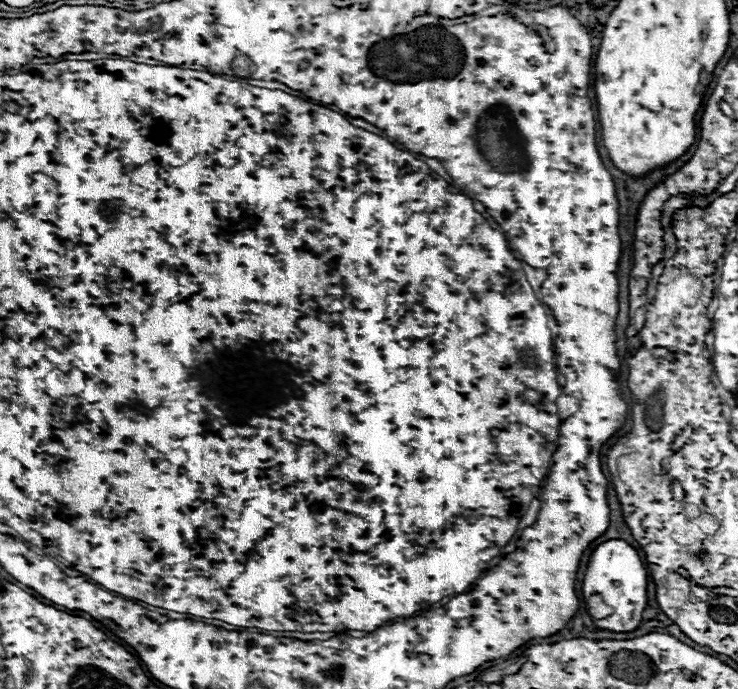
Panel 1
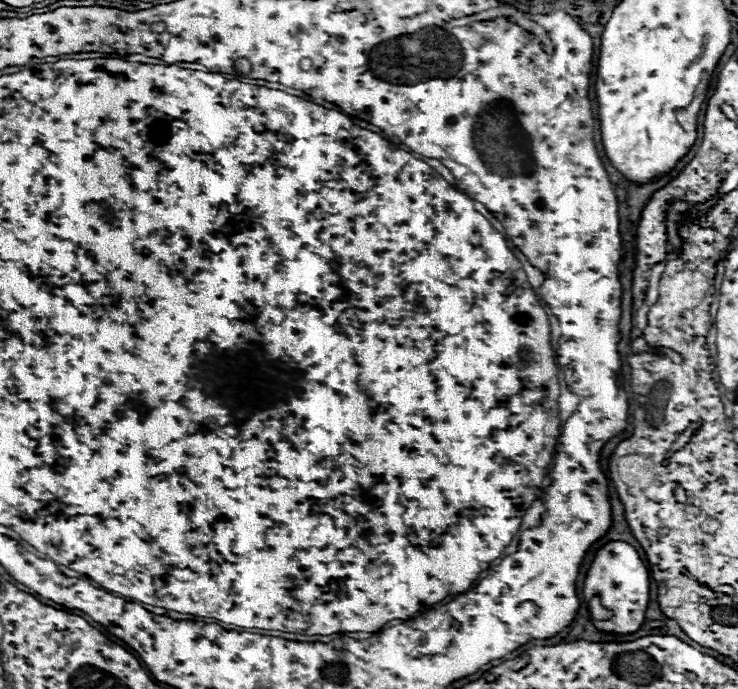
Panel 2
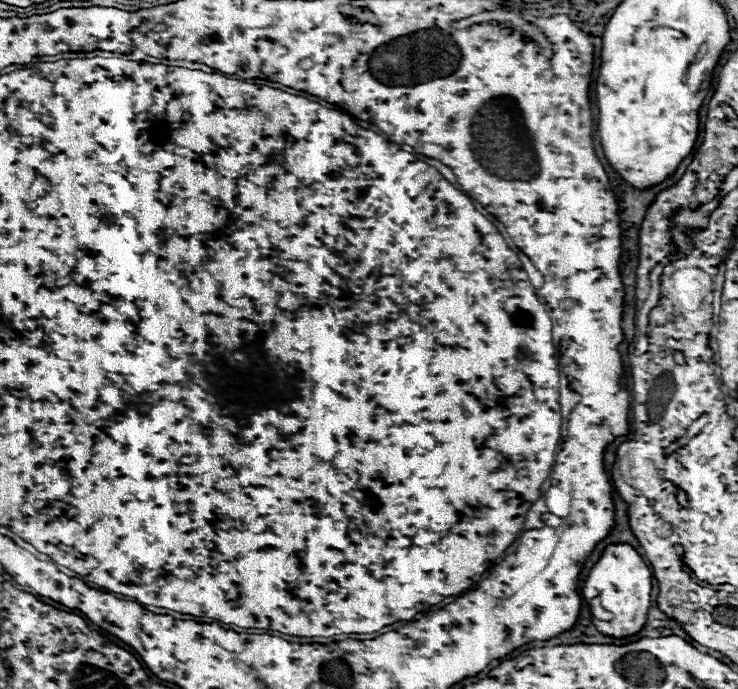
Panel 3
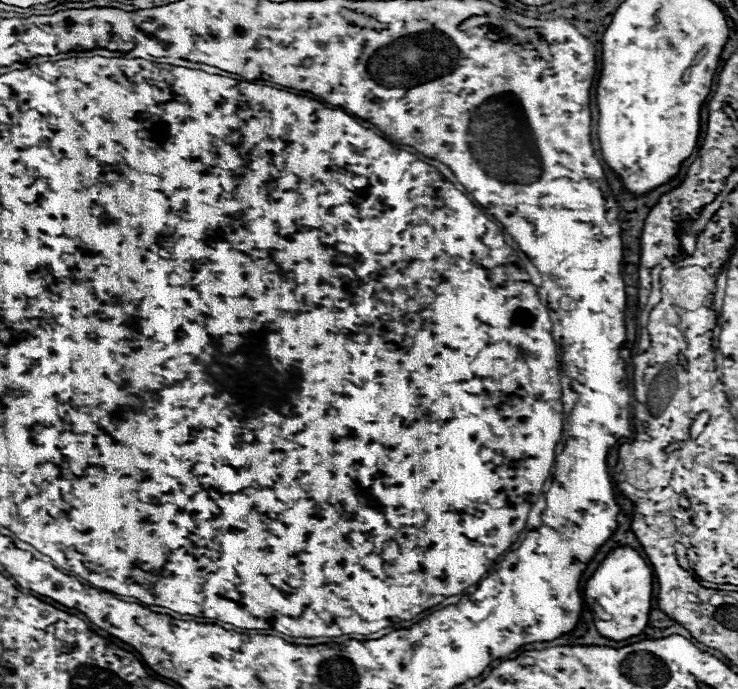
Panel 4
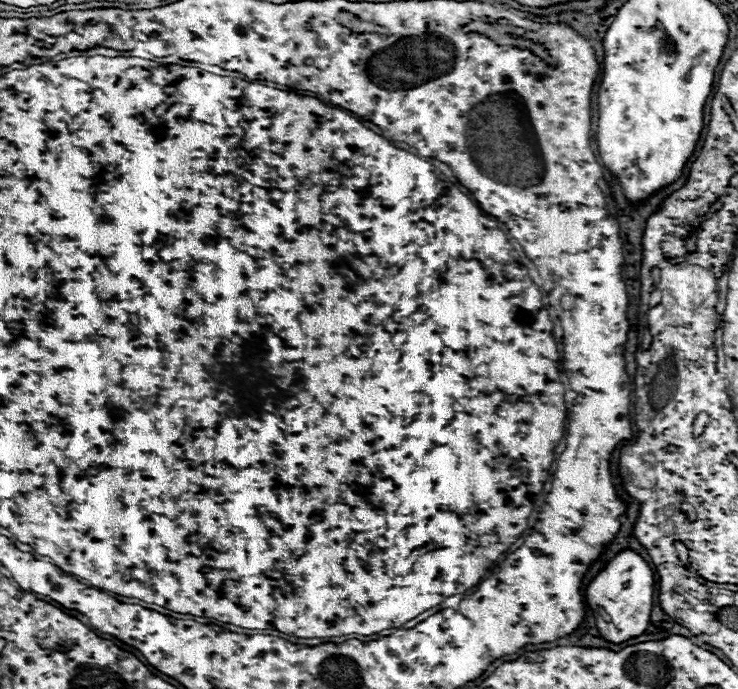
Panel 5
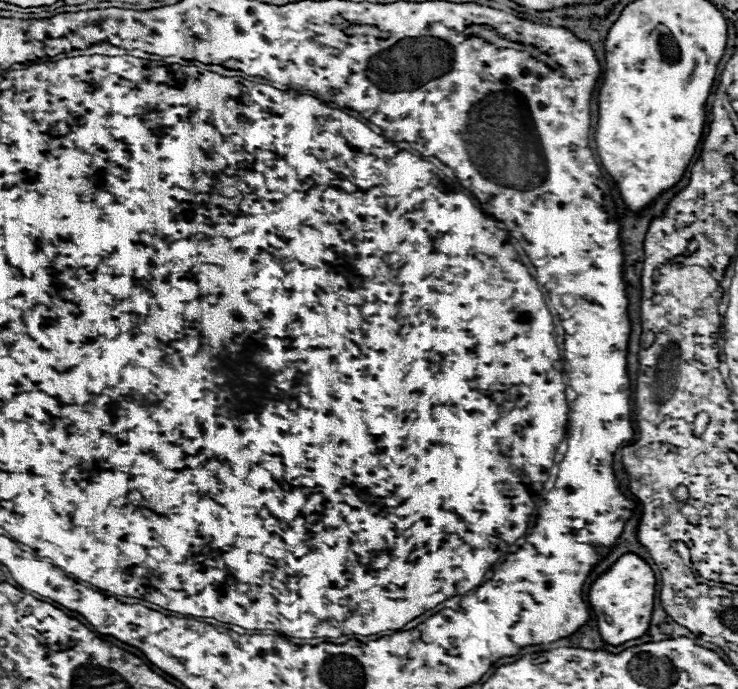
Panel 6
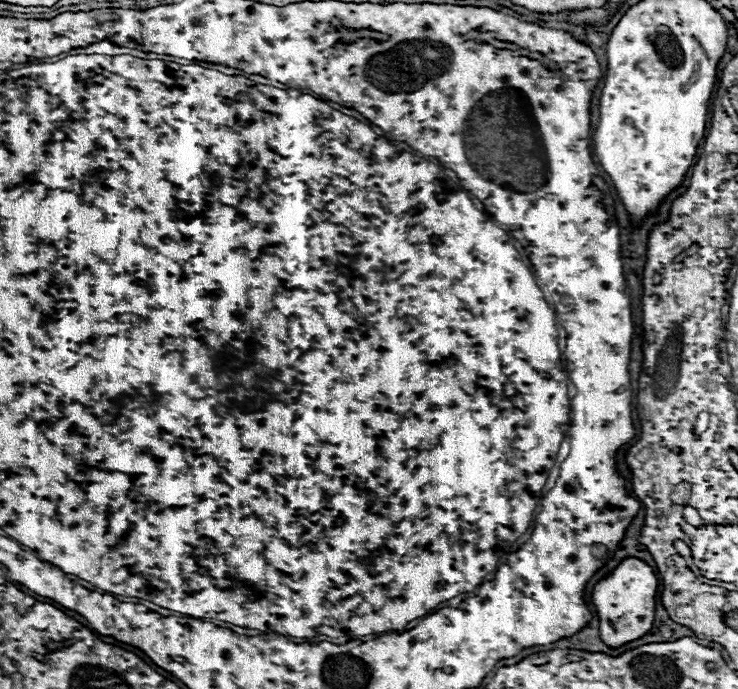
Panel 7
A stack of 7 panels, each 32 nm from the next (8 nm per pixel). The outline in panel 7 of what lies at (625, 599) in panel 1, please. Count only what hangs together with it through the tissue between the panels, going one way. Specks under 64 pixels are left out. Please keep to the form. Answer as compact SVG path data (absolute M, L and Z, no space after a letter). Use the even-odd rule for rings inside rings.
M626 558L610 576L594 586L592 604L600 618L600 638L608 648L620 648L650 632L656 610L656 592L658 578L654 570L638 558Z

